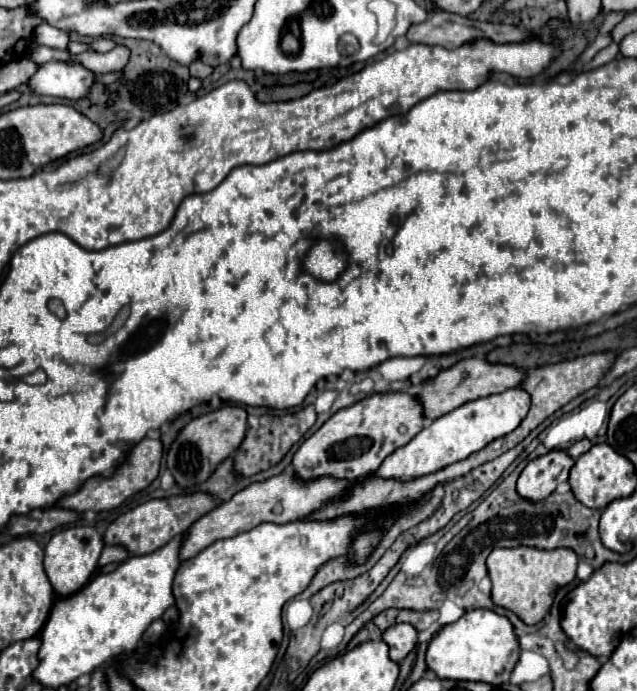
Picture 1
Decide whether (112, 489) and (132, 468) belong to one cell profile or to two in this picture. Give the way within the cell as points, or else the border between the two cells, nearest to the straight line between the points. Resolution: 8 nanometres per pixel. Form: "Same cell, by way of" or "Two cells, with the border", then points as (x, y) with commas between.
Same cell, by way of (119, 476)

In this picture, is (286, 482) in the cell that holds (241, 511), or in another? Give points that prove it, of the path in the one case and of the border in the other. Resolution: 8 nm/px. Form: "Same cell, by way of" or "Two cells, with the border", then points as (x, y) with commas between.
Same cell, by way of (266, 506)

